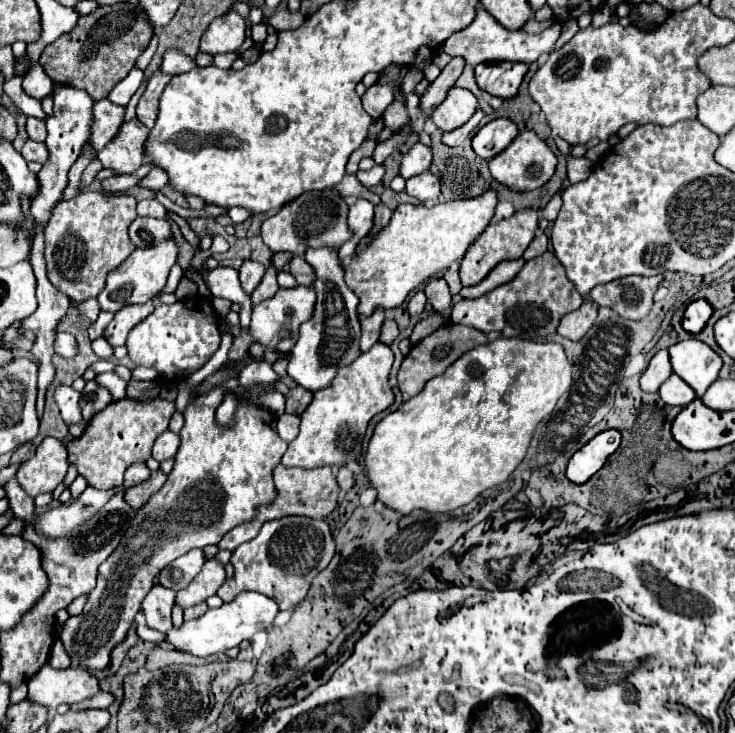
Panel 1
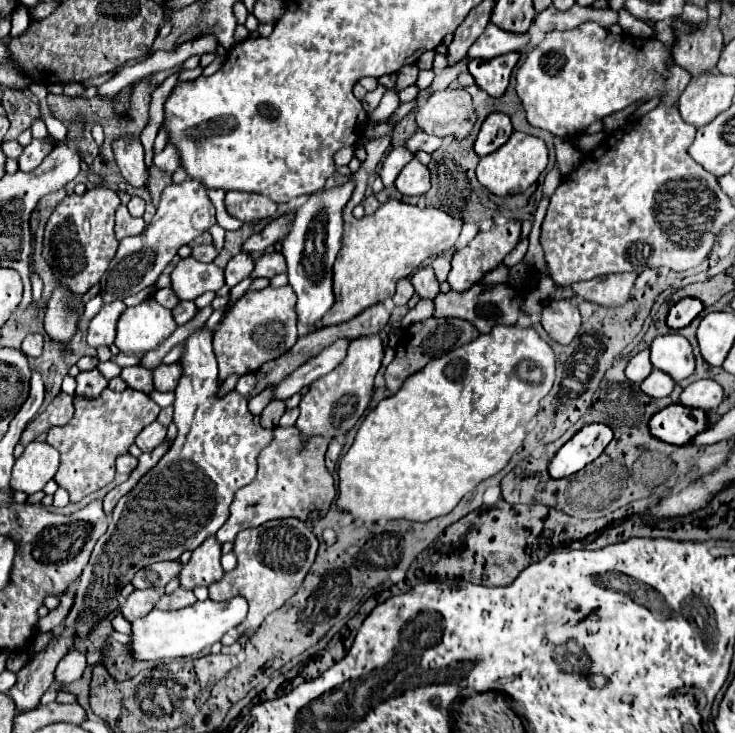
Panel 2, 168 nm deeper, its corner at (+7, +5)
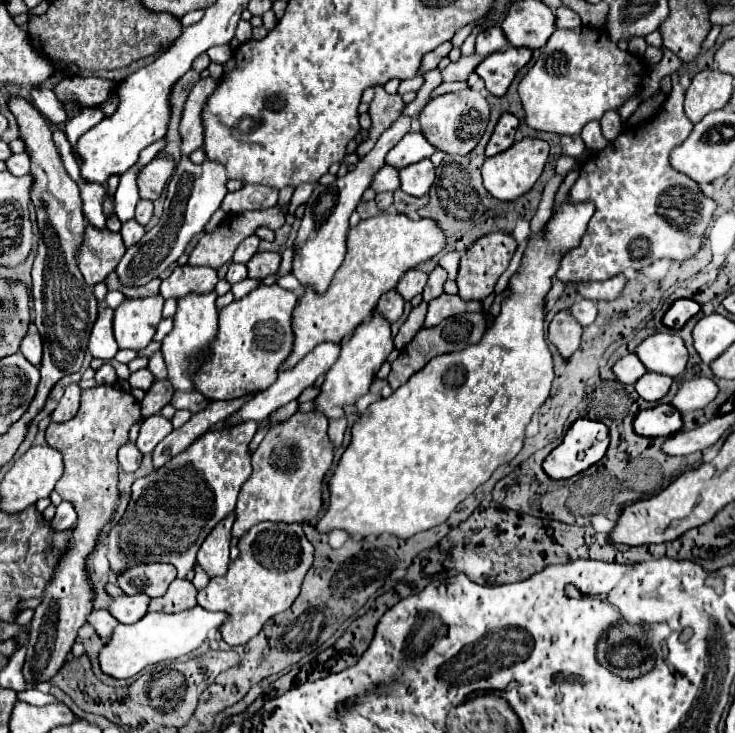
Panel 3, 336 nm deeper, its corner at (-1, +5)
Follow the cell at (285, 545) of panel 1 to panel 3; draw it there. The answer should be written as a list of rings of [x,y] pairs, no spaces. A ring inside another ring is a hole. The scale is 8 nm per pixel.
[[[272,521],[258,523],[240,537],[238,549],[240,549],[240,555],[236,561],[230,561],[228,573],[224,577],[212,577],[210,583],[198,591],[198,605],[202,609],[224,611],[228,615],[228,619],[220,625],[222,639],[228,645],[244,645],[248,639],[258,635],[258,631],[270,617],[286,611],[294,603],[296,595],[300,593],[302,579],[314,561],[314,547],[304,537],[302,525],[298,525],[298,523],[292,523],[292,525],[290,523],[272,523]]]

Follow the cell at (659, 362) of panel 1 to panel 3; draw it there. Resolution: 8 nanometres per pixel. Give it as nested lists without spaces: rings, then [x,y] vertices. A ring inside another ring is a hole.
[[[630,353],[630,355],[622,357],[622,359],[618,359],[618,361],[614,363],[612,371],[614,371],[616,379],[622,381],[624,385],[628,385],[628,383],[634,385],[634,383],[644,375],[646,369],[644,369],[644,365],[640,365],[640,359],[634,357],[634,353]]]

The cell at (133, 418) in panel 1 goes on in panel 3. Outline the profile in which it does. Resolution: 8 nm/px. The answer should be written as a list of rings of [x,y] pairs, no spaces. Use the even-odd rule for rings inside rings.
[[[98,385],[82,391],[82,405],[78,413],[64,423],[50,423],[46,429],[46,443],[60,451],[64,457],[64,475],[58,479],[54,491],[74,505],[78,521],[72,529],[70,543],[62,553],[52,579],[46,583],[40,605],[34,609],[34,617],[28,629],[24,679],[32,683],[46,683],[56,675],[56,669],[66,661],[78,629],[92,613],[94,589],[88,581],[86,559],[100,543],[106,525],[112,521],[118,509],[118,459],[116,451],[122,441],[128,441],[130,427],[142,421],[140,403],[126,391],[112,385]]]

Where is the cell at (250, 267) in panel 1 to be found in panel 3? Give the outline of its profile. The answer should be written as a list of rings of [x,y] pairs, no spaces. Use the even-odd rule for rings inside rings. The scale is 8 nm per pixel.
[[[230,263],[228,273],[226,273],[226,281],[228,281],[230,285],[234,285],[234,283],[246,279],[246,277],[248,277],[248,275],[246,275],[246,269],[244,269],[242,263]]]

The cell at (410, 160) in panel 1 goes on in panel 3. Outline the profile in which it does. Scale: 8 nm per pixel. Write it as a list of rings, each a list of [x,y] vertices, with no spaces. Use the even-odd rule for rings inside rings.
[[[380,169],[372,183],[370,183],[370,189],[376,191],[376,193],[382,193],[382,191],[396,191],[400,187],[400,179],[398,179],[398,169]]]

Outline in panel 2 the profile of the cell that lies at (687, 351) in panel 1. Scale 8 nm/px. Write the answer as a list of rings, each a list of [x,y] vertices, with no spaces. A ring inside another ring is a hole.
[[[678,333],[656,337],[650,345],[652,365],[668,373],[674,381],[684,381],[696,371],[696,357],[690,341]]]

